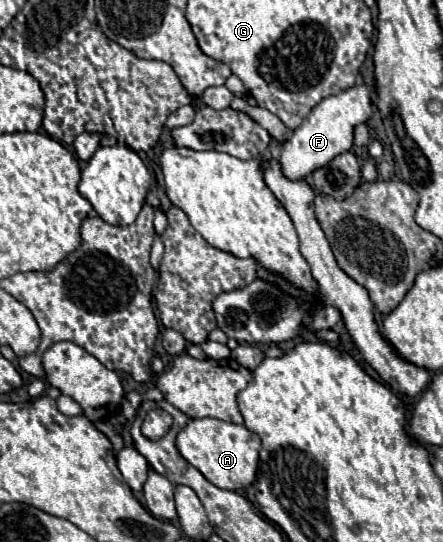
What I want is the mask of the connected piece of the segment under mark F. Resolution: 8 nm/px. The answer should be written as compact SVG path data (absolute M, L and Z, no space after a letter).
M365 84L347 88L335 96L323 98L313 110L311 114L301 122L301 126L293 132L293 136L281 146L281 166L283 166L283 174L289 180L301 180L307 174L311 174L313 170L329 164L335 156L349 152L353 148L353 130L357 124L365 124L371 114L371 92Z

